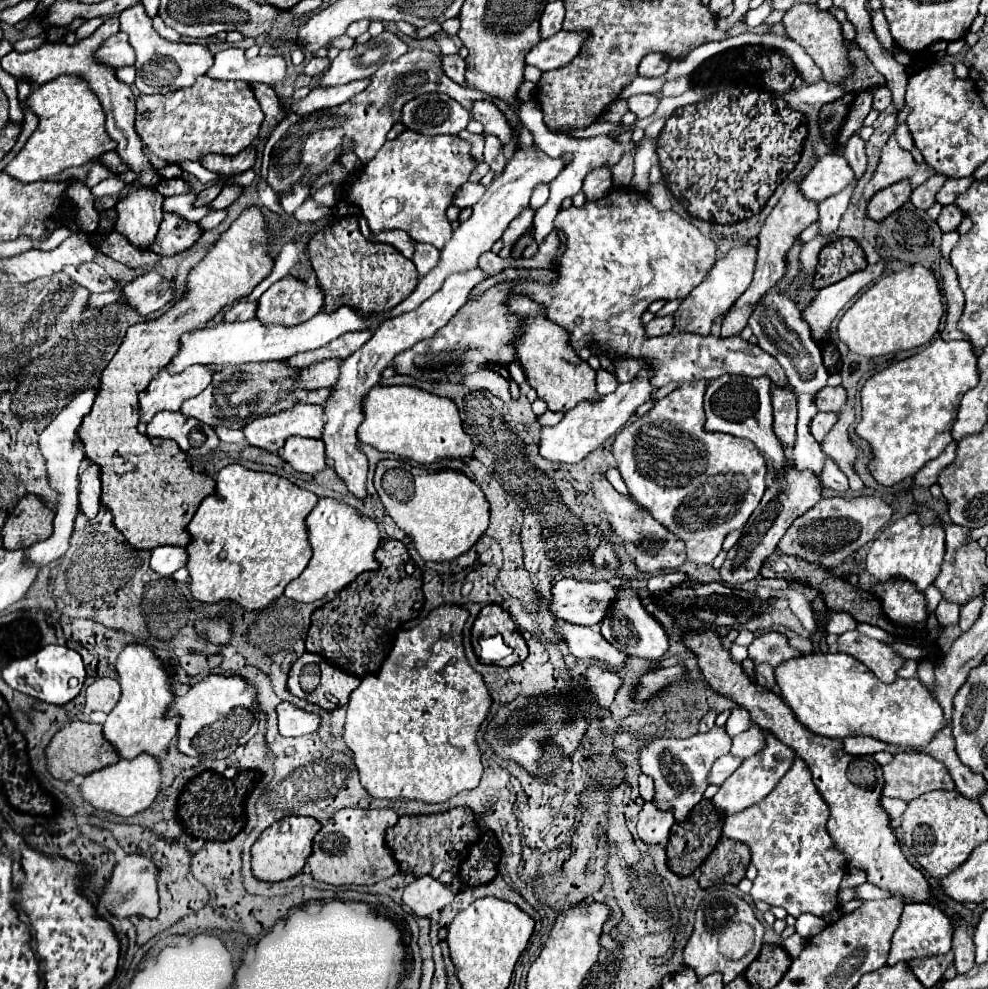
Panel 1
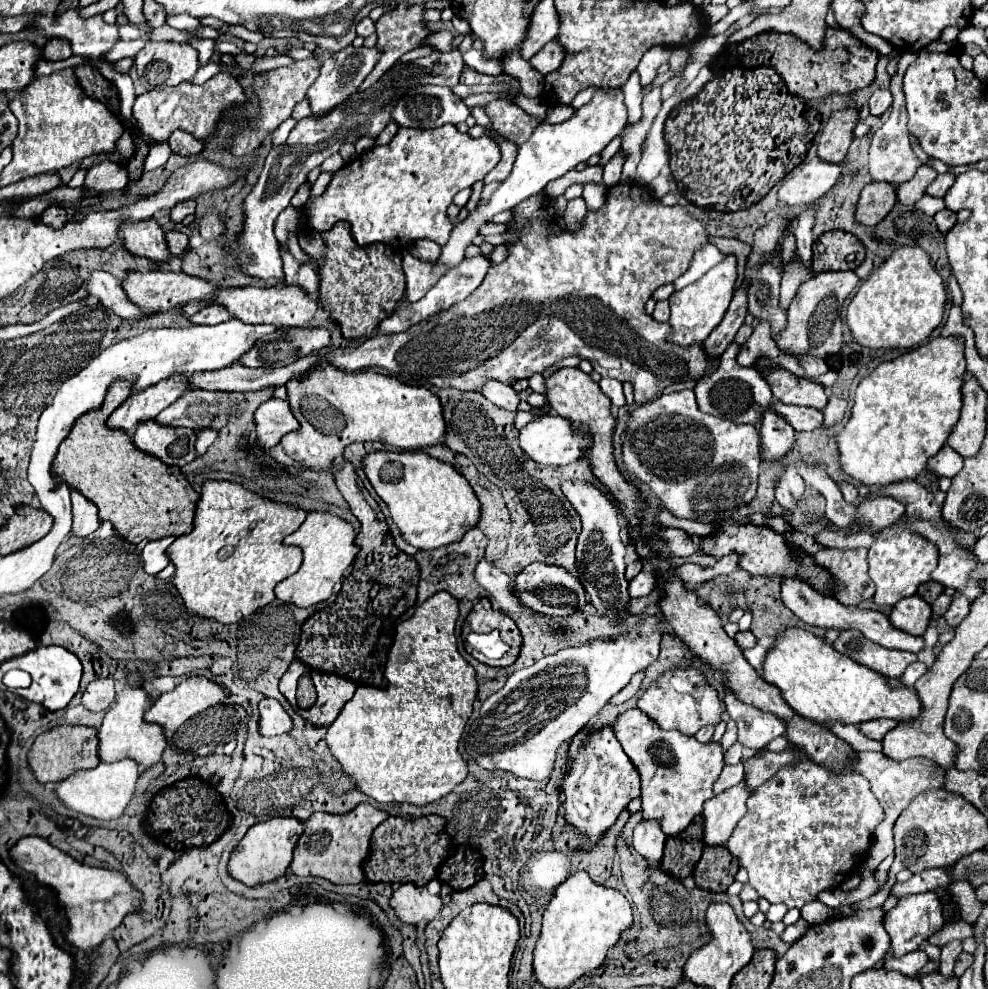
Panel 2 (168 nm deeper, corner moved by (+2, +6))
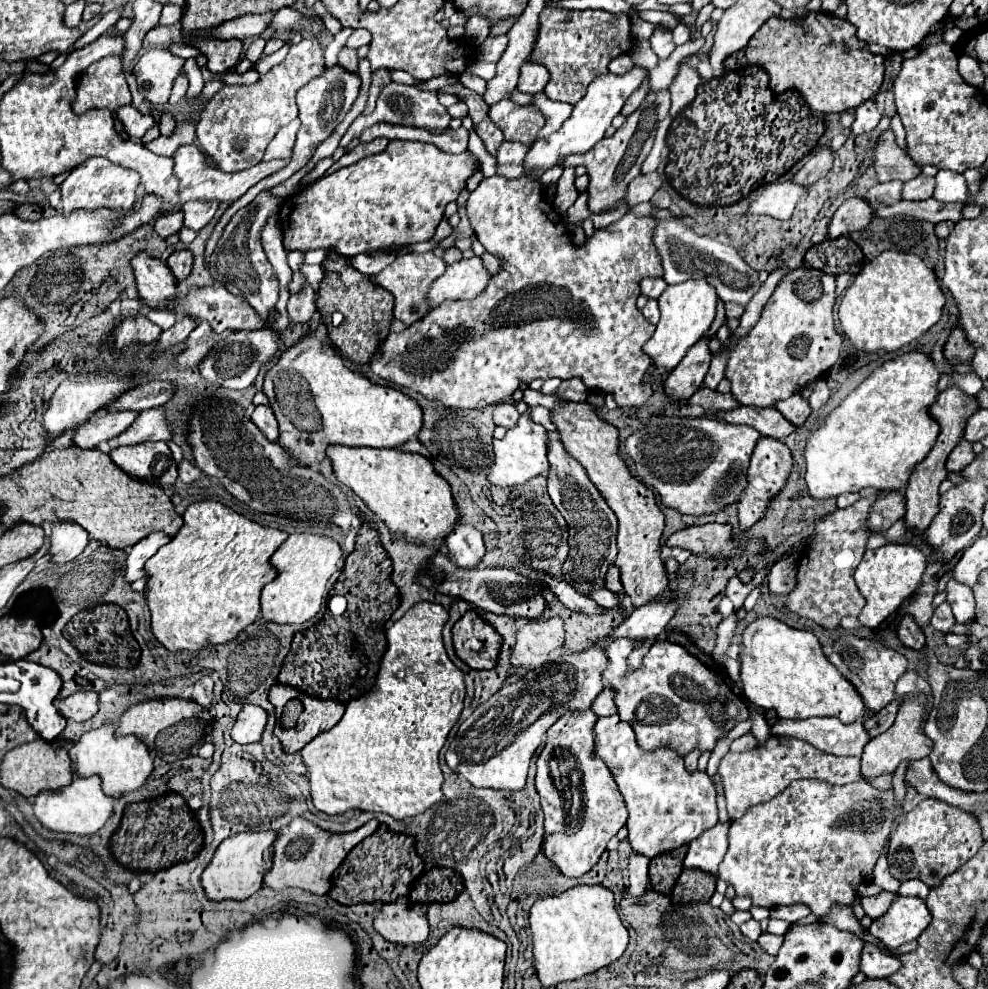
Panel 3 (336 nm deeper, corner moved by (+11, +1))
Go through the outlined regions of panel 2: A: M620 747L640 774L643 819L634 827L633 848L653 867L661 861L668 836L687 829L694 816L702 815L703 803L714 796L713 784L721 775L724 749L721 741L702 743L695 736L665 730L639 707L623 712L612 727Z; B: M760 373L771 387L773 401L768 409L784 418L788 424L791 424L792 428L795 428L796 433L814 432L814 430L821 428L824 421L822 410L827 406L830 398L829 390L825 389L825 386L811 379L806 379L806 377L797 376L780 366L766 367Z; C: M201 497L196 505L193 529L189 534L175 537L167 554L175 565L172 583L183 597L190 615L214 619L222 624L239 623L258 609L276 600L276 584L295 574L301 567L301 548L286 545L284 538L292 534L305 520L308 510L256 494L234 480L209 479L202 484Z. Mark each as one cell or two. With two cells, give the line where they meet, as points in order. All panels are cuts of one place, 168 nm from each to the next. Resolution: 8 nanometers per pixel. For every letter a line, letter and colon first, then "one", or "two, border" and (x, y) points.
A: two, border (643, 819), (655, 819), (662, 830), (668, 835)
B: two, border (773, 400), (792, 405), (816, 407), (821, 411)
C: one

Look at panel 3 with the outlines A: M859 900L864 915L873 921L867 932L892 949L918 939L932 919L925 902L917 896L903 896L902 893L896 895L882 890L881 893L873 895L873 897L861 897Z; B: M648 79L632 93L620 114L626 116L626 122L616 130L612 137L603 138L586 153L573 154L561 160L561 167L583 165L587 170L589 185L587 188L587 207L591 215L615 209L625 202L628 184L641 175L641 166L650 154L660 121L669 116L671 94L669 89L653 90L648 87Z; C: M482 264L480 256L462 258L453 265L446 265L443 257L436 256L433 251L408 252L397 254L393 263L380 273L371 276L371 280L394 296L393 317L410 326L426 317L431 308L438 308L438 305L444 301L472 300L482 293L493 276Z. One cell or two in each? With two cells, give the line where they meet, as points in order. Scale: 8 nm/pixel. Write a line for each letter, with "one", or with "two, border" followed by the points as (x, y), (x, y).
A: two, border (897, 895), (889, 907), (873, 922)
B: two, border (649, 88), (639, 106), (626, 116)
C: two, border (448, 265), (429, 287), (427, 305), (430, 308)

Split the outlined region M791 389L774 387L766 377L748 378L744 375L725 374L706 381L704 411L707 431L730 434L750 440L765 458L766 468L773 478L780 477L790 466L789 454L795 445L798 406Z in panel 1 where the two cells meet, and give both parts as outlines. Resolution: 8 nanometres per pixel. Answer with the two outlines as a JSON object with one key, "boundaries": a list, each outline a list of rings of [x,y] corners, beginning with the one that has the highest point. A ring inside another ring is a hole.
{"boundaries":[[[[725,374],[706,381],[704,411],[707,431],[730,434],[736,438],[750,440],[765,458],[766,468],[773,478],[780,477],[790,466],[789,456],[784,453],[773,432],[772,383],[769,378],[748,378],[744,375]]],[[[772,387],[773,432],[788,455],[795,445],[797,404],[796,394],[791,389]]]]}

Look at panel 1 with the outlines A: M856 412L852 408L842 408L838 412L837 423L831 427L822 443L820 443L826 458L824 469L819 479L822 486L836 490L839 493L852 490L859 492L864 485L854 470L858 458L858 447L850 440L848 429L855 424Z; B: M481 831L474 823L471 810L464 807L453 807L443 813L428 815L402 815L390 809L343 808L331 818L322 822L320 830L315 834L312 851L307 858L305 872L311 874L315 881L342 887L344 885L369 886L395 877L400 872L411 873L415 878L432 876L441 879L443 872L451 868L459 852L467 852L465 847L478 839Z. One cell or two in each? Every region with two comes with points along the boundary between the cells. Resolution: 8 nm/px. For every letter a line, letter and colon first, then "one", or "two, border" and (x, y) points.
A: two, border (827, 457), (838, 466), (847, 478), (850, 488)
B: two, border (400, 814), (383, 836), (384, 843), (391, 850), (400, 871)

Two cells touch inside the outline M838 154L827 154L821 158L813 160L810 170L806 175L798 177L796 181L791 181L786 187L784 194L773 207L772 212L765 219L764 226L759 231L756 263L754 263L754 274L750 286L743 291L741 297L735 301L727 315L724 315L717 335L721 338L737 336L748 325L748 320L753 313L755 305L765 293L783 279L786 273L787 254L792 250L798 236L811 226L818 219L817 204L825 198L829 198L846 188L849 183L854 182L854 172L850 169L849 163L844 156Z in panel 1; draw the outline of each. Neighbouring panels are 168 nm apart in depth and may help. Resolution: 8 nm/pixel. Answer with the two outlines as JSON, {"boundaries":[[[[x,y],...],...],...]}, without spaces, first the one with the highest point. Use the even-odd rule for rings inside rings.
{"boundaries":[[[[839,151],[838,154],[827,154],[813,160],[809,172],[798,181],[798,190],[804,198],[819,203],[854,182],[854,172],[841,155]]],[[[802,176],[796,181],[791,181],[786,187],[784,194],[773,207],[772,212],[765,219],[764,226],[759,231],[756,263],[754,263],[754,274],[750,286],[743,291],[741,297],[735,301],[727,315],[724,315],[723,322],[720,325],[717,335],[721,338],[730,338],[737,336],[748,325],[748,320],[753,313],[755,305],[765,293],[772,290],[773,287],[783,279],[786,273],[787,254],[792,250],[798,236],[811,226],[818,219],[818,202],[813,202],[804,198],[801,190],[798,190],[798,181],[802,180]]]]}

